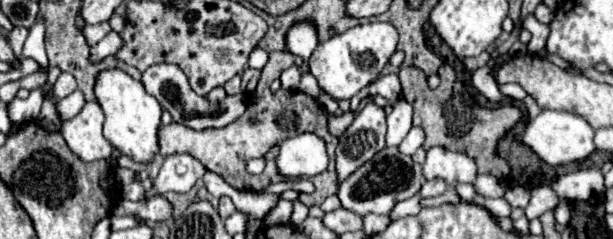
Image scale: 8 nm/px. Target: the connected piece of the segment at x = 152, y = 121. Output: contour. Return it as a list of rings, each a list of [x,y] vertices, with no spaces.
[[[108,68],[96,74],[94,94],[106,116],[104,138],[134,162],[152,162],[158,152],[158,128],[162,116],[158,100],[144,90],[142,82],[134,80],[120,68]]]

